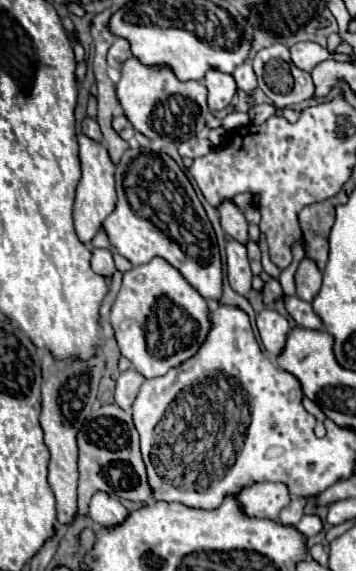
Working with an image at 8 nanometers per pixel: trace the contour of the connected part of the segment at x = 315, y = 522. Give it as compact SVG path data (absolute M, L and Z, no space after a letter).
M305 515L299 525L297 525L297 531L303 535L303 537L310 537L317 535L321 531L321 519L317 515Z

